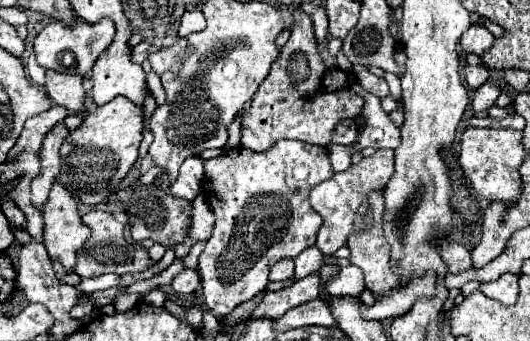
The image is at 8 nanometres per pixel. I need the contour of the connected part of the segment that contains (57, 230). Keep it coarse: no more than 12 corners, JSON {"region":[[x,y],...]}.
{"region":[[58,181],[48,195],[44,245],[74,273],[90,239],[74,197]]}

